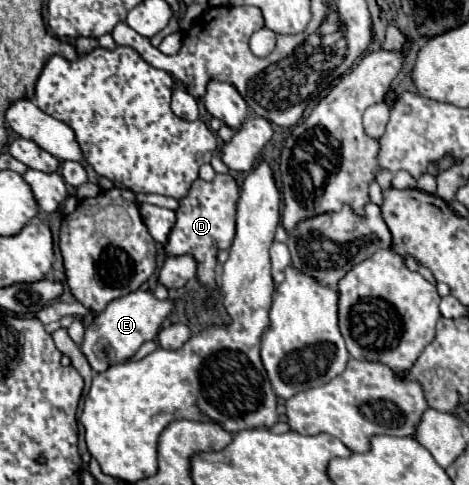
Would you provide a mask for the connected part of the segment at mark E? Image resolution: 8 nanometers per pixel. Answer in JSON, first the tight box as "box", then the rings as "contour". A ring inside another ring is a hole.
{"box":[81,290,173,372],"contour":[[[135,290],[127,296],[121,296],[107,304],[107,308],[91,322],[91,326],[85,330],[85,338],[81,344],[81,352],[89,360],[91,368],[95,372],[103,372],[113,364],[125,362],[133,358],[133,354],[139,350],[139,346],[147,340],[155,340],[161,322],[169,316],[173,304],[169,300],[161,302],[153,294],[145,290]]]}

